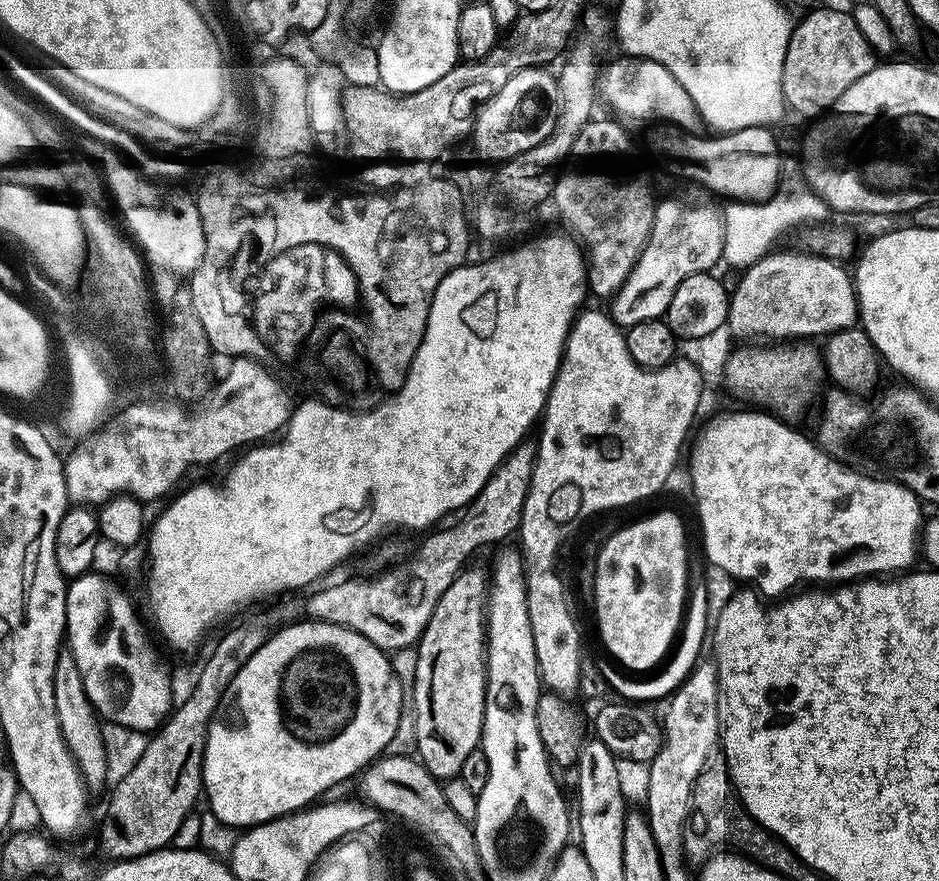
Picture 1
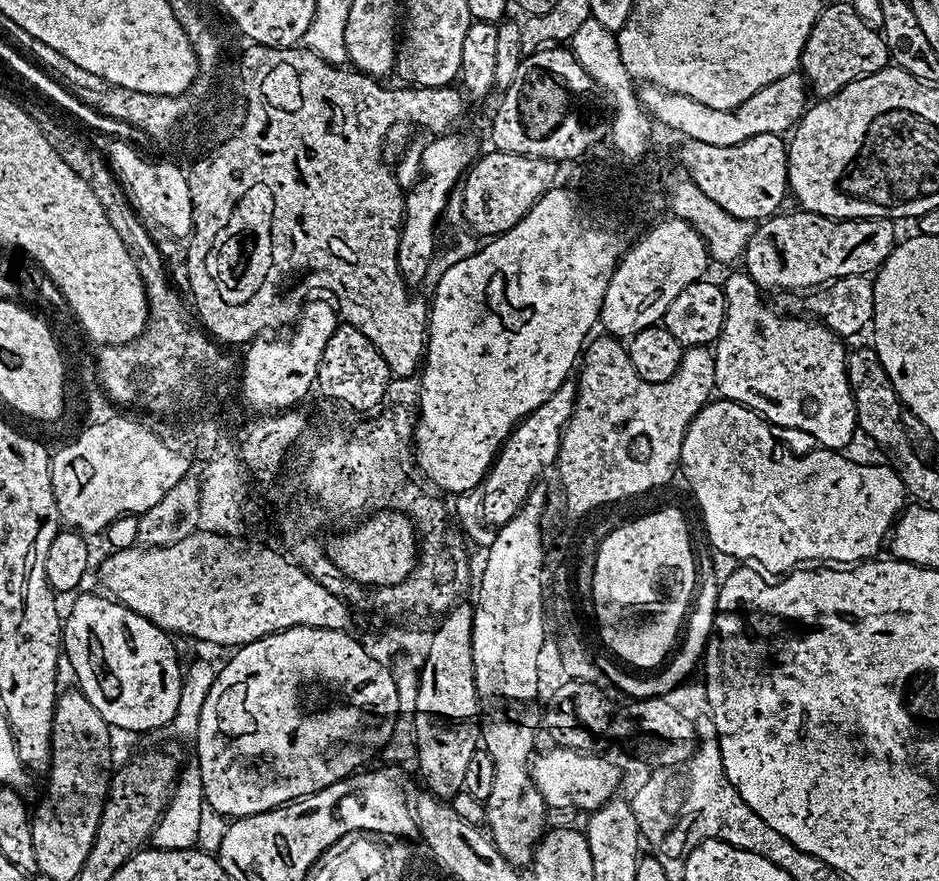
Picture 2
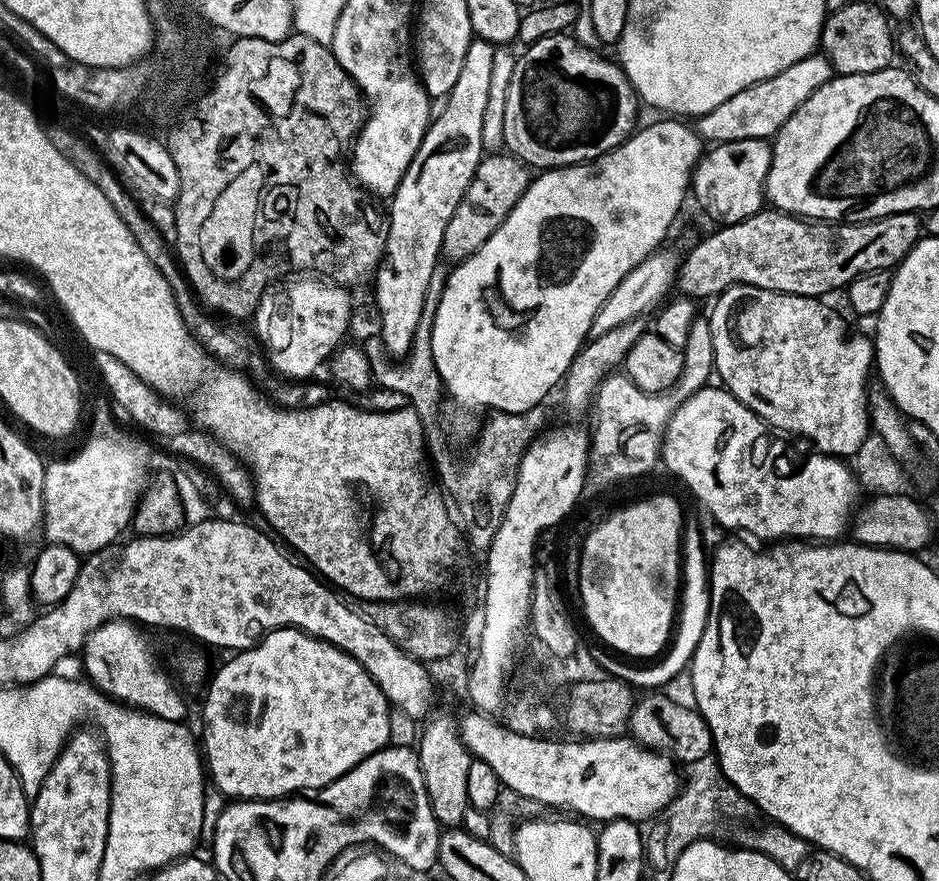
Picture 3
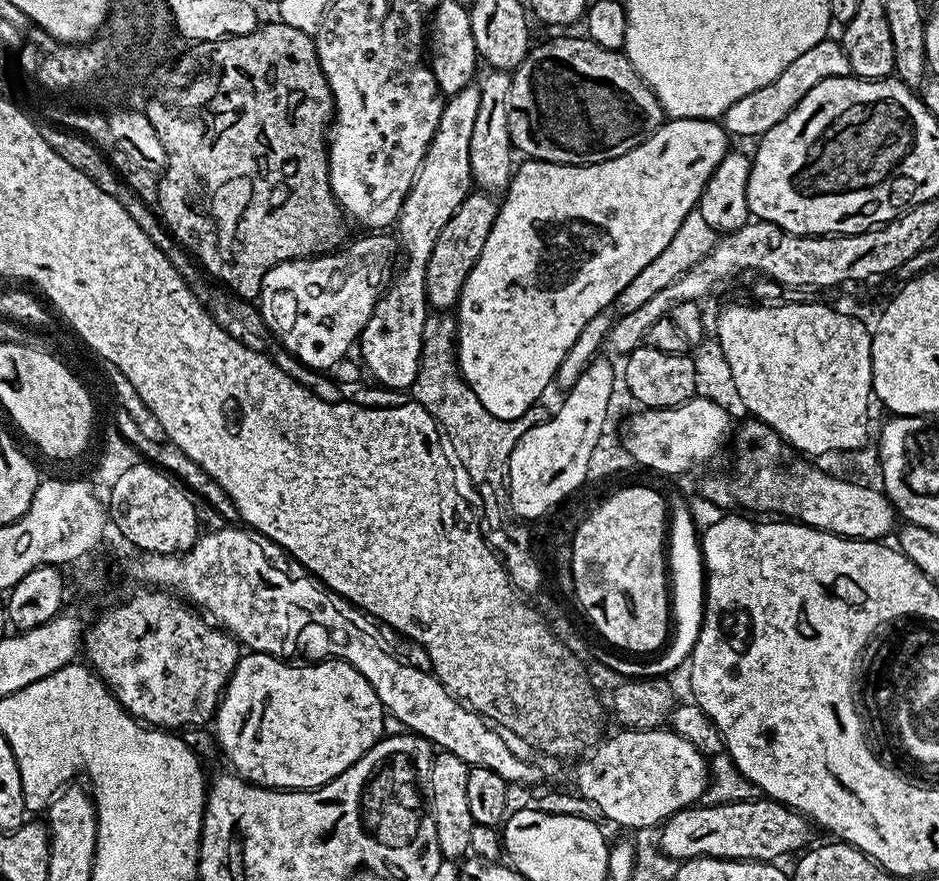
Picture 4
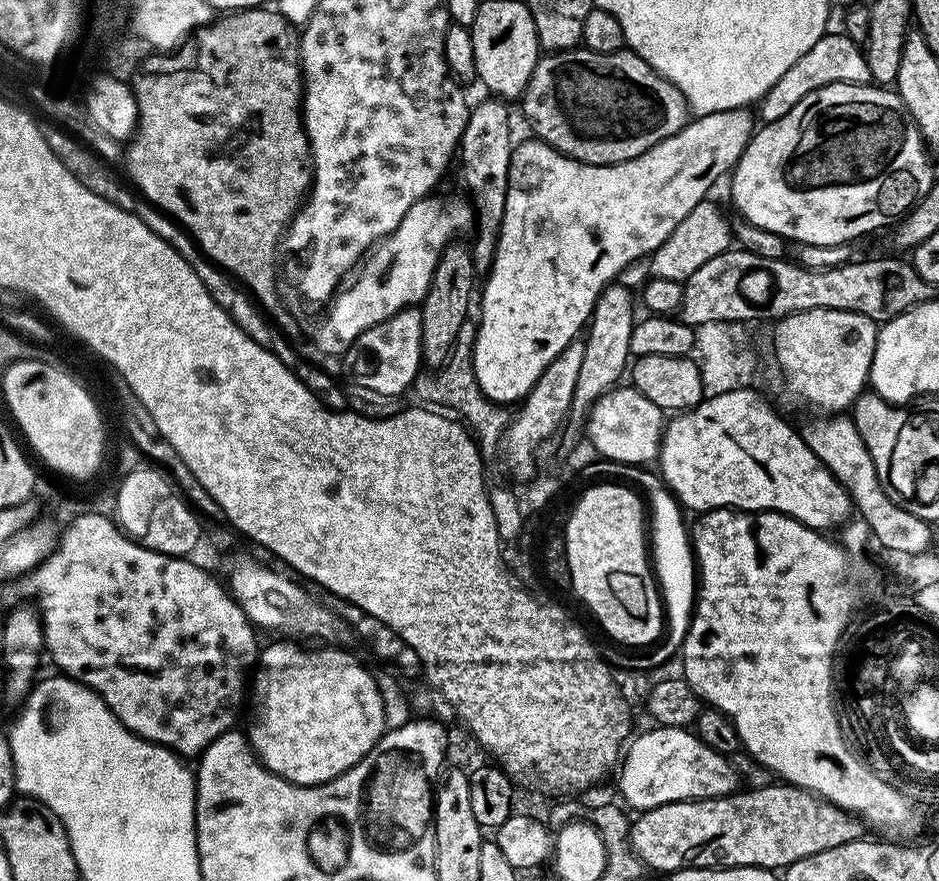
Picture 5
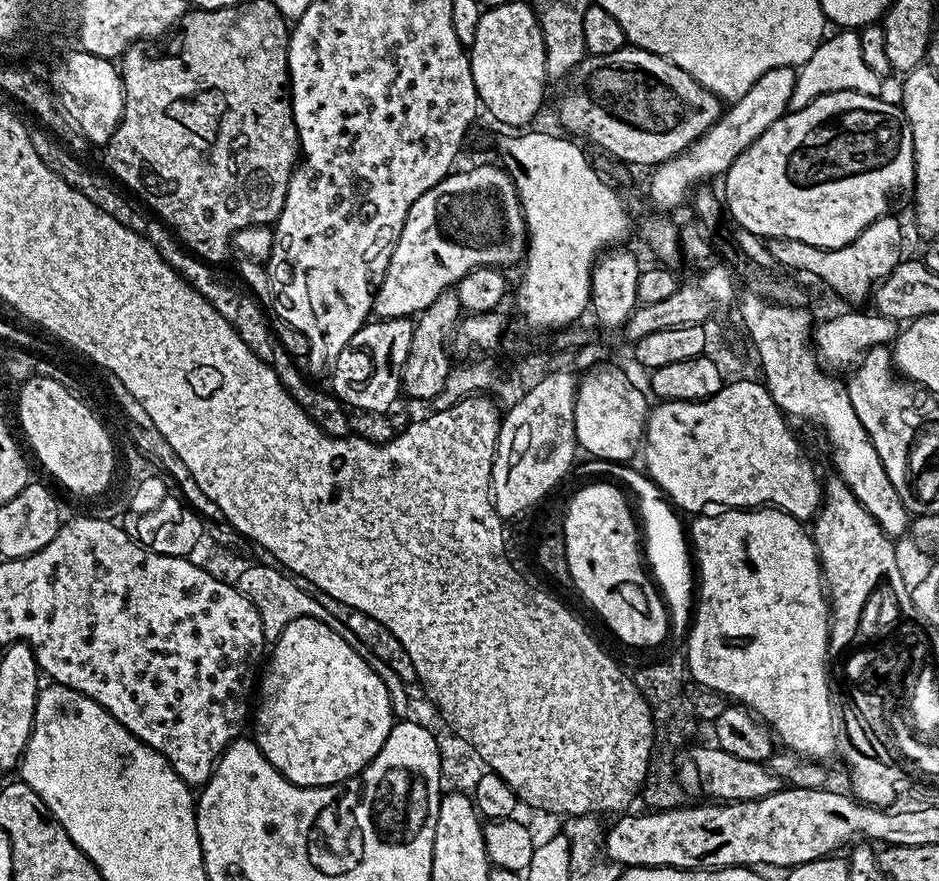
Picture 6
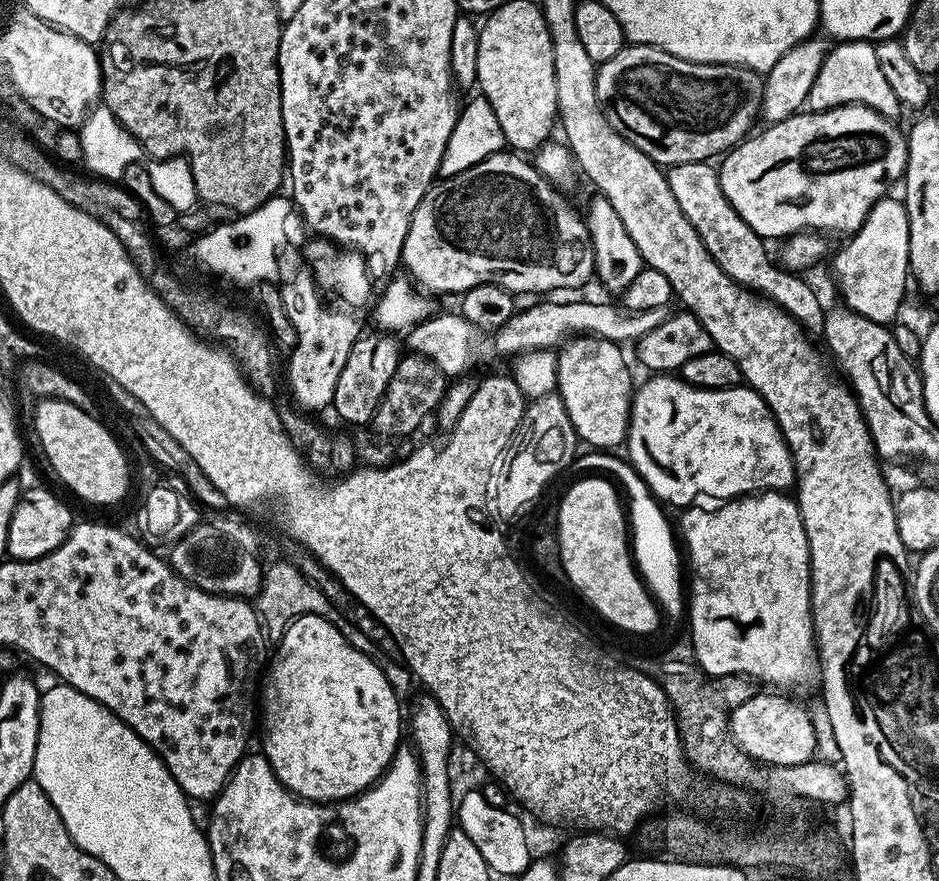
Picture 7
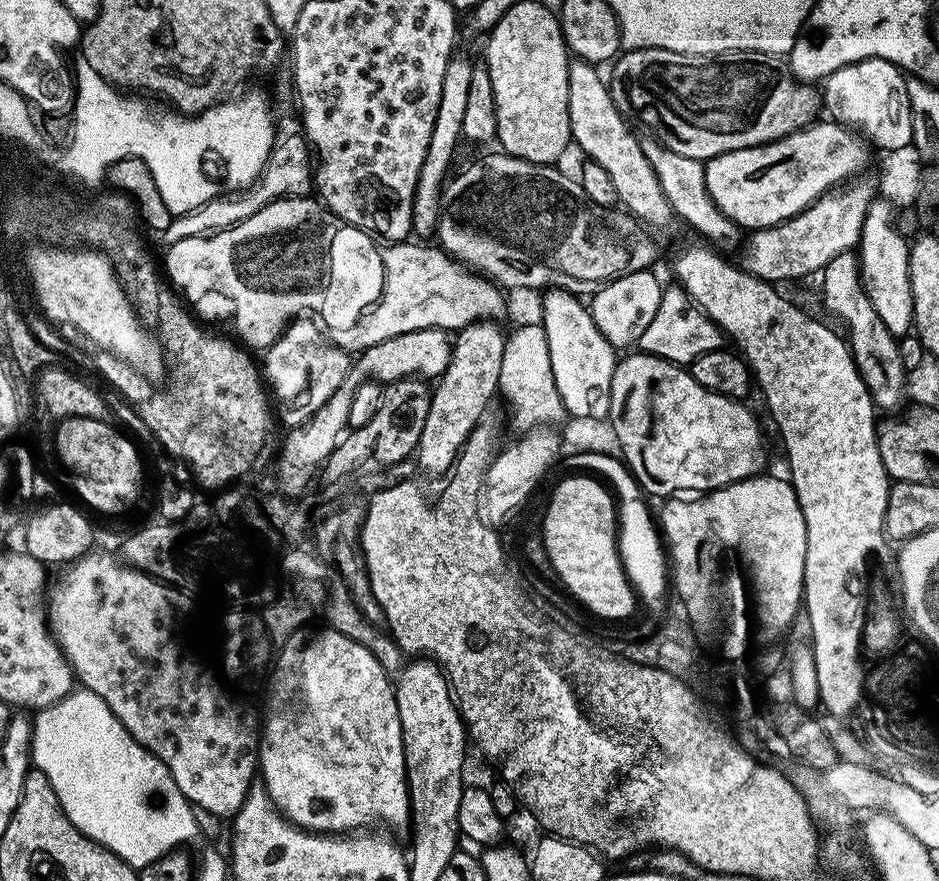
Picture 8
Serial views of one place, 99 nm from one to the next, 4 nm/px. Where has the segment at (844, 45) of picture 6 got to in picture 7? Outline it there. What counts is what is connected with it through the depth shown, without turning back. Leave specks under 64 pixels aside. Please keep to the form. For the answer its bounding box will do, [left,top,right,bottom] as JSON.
[804,40,902,117]

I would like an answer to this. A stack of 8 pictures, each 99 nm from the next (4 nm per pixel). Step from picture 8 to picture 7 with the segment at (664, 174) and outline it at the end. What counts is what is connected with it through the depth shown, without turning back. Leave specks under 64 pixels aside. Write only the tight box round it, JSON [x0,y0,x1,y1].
[666,162,826,334]

